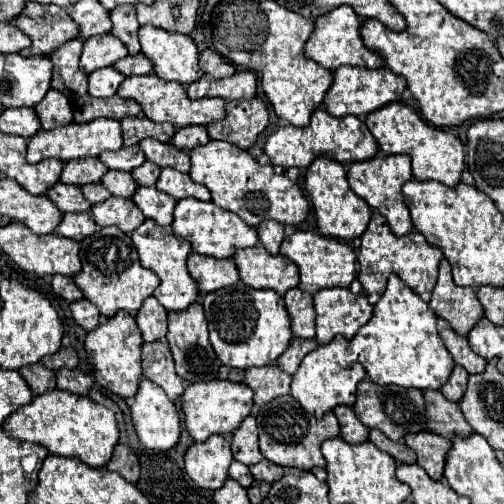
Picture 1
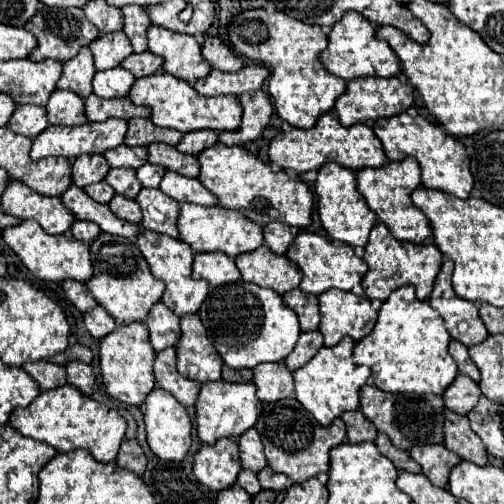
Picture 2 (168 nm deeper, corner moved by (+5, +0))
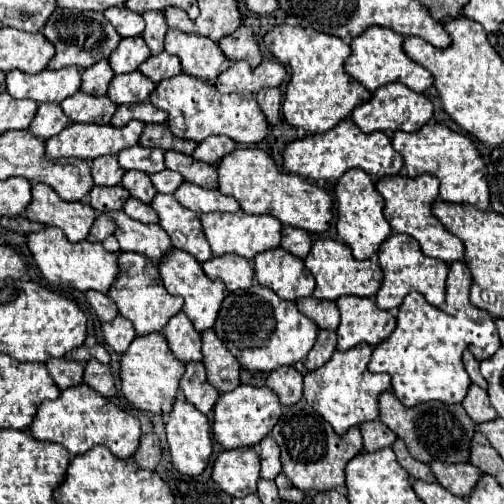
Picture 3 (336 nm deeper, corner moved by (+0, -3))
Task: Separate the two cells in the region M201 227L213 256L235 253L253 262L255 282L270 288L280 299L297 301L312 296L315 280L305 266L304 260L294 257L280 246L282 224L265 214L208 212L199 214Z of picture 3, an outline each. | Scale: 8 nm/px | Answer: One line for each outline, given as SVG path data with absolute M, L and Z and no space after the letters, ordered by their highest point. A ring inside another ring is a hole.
M239 210L234 213L202 213L199 214L199 217L205 239L208 241L213 256L235 253L235 255L240 255L252 261L258 253L263 253L280 246L283 226L272 215L254 215Z
M282 247L258 253L252 262L255 282L270 288L280 299L296 302L301 297L312 296L315 280L304 260Z

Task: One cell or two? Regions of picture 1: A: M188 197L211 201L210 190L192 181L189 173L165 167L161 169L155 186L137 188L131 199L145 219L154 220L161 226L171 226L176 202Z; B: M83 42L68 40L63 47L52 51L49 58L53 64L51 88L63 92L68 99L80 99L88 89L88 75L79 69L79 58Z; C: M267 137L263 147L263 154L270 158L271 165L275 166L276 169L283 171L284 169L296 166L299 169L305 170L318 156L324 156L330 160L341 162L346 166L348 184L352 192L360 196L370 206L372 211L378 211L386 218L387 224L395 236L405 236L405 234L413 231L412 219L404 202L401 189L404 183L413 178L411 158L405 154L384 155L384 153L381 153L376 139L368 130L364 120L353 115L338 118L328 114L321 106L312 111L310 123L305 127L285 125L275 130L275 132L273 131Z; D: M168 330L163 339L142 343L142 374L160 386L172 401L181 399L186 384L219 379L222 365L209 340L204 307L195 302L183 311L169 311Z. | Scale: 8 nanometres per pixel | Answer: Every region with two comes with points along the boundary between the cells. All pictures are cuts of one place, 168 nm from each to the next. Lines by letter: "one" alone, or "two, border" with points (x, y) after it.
A: two, border (154, 187), (170, 193), (177, 200)
B: one
C: two, border (379, 152), (368, 159), (352, 161), (346, 166)
D: two, border (164, 337), (174, 362), (175, 373), (185, 384)

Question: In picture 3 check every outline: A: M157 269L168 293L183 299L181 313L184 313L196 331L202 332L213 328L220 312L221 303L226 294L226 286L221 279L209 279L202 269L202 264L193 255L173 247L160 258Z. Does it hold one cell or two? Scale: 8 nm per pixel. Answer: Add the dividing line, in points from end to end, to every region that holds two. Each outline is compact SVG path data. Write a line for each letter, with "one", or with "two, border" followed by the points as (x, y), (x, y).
A: one

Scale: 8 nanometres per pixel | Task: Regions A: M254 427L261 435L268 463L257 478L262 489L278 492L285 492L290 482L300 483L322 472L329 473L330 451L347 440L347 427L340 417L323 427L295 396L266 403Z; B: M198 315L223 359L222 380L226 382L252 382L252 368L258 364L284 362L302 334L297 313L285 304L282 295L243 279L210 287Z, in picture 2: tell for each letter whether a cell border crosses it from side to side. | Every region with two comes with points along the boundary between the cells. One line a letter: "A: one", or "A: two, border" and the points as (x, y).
A: two, border (268, 465), (275, 471), (283, 473), (289, 482)
B: two, border (224, 365), (235, 369), (251, 369)

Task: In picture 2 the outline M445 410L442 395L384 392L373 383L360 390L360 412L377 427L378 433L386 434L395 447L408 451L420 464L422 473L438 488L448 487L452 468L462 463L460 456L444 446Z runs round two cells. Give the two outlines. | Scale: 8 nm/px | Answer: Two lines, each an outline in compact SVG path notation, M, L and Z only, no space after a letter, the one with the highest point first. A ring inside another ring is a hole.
M373 383L362 386L360 390L360 412L399 450L408 451L416 445L444 444L445 410L442 395L384 392Z
M444 444L416 445L408 450L409 455L420 464L422 473L438 488L447 488L452 468L462 463L460 456Z

